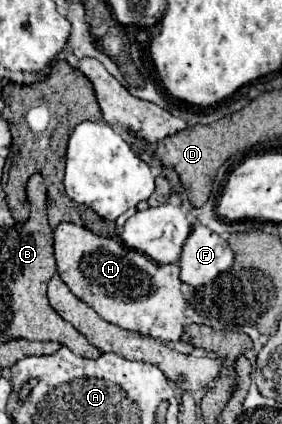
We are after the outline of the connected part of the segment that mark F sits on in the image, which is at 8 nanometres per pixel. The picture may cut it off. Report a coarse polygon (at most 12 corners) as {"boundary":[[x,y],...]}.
{"boundary":[[193,222],[179,258],[181,280],[203,286],[225,272],[227,240]]}

